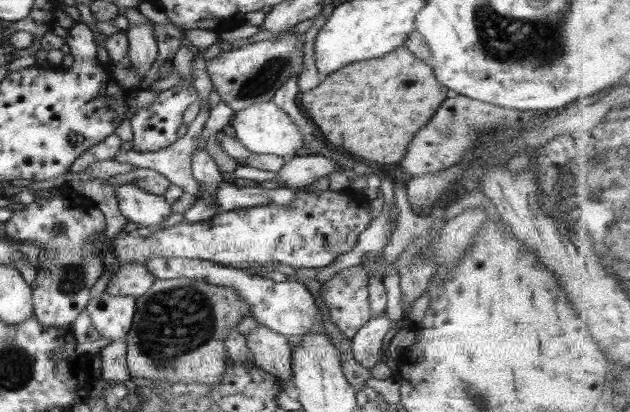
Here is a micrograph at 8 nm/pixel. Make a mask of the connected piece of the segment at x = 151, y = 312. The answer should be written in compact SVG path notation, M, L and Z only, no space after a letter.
M187 277L156 279L147 293L136 299L136 307L131 330L123 340L127 345L126 362L130 377L169 382L199 382L207 386L219 384L227 371L227 334L231 332L231 328L237 328L243 316L251 314L247 301L235 289Z

